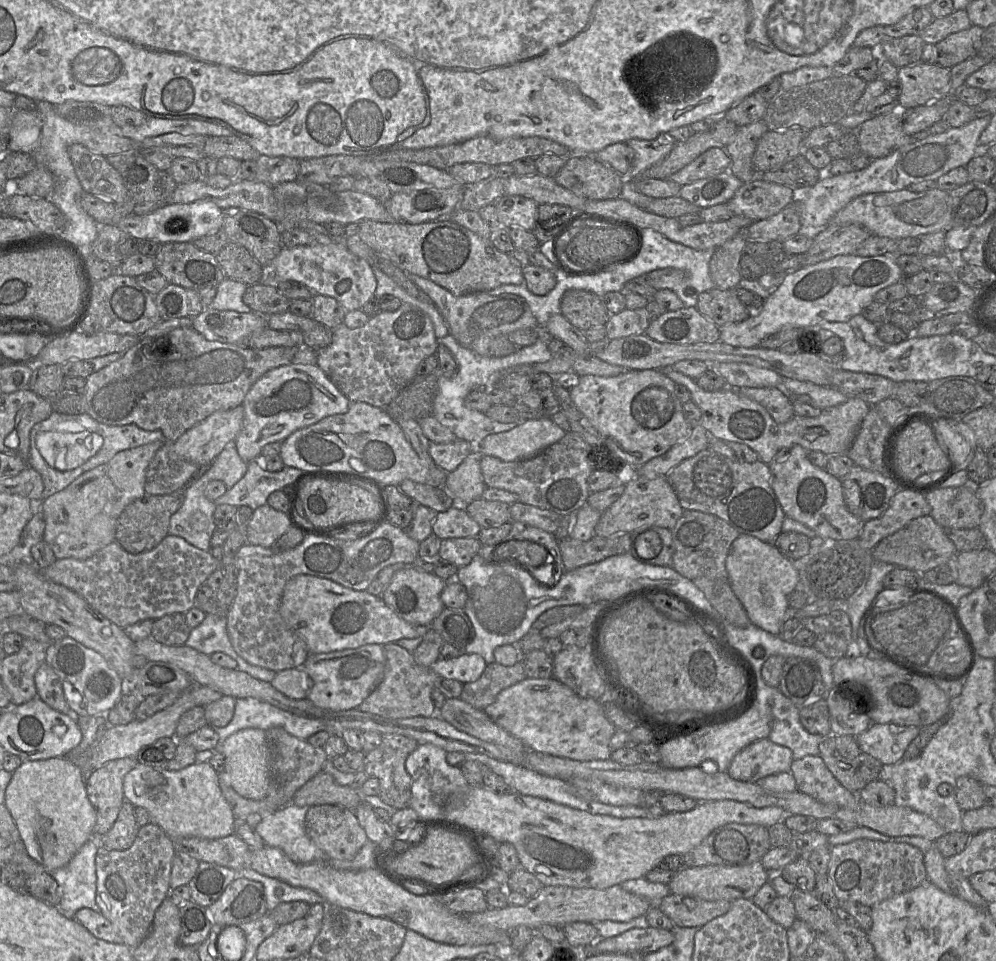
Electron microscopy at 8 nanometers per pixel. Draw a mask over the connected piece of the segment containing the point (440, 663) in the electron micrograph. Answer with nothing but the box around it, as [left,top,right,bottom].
[429,652,487,684]

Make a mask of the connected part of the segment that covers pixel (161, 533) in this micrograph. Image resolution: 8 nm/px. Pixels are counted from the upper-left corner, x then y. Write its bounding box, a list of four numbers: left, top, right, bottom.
[115,488,185,554]

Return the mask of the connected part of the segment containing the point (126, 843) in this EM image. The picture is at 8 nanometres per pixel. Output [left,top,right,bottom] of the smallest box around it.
[100,801,139,851]

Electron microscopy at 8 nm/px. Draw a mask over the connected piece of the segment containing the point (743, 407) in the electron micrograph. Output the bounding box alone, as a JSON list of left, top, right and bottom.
[659,367,871,465]

